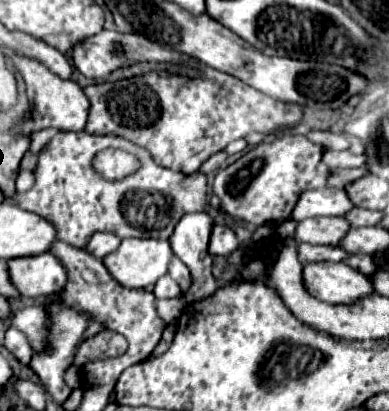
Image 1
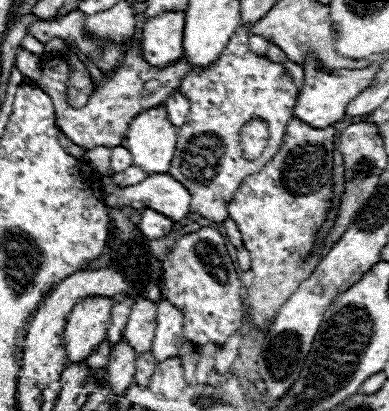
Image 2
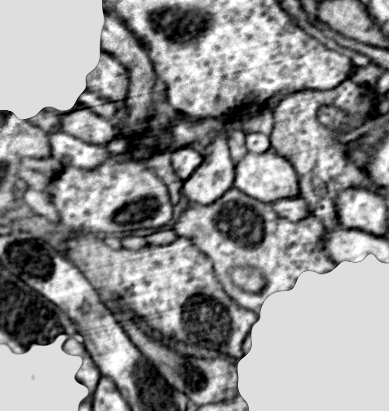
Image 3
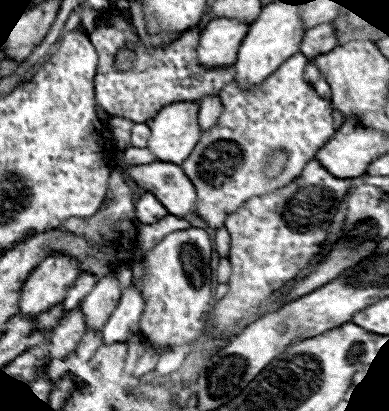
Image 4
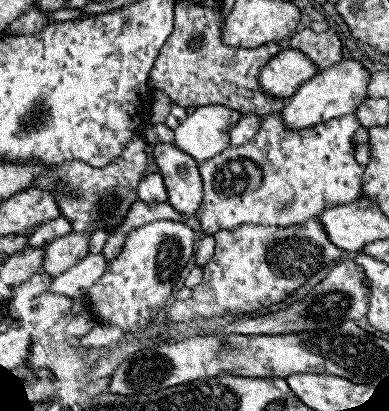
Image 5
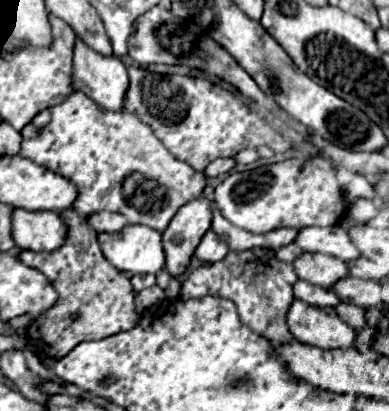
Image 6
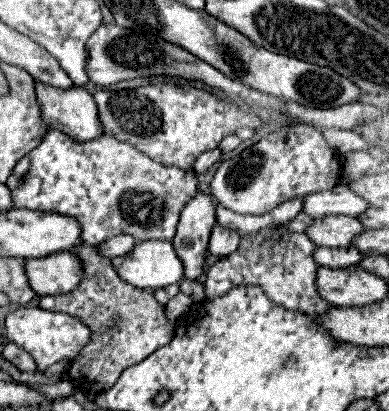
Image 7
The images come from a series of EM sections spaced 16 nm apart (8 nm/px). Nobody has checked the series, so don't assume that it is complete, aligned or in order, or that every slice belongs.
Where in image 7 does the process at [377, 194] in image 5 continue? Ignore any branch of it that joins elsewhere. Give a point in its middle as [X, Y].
[4, 130]

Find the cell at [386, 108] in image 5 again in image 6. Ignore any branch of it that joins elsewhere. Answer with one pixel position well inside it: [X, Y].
[7, 141]

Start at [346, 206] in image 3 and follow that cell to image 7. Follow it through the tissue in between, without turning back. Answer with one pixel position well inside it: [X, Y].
[58, 274]

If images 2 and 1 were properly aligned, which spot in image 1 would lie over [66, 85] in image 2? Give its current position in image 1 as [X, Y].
[107, 358]

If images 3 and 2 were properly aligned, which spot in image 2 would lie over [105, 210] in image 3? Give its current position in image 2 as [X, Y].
[218, 292]

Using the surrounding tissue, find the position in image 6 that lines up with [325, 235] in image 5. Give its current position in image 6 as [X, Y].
[127, 90]

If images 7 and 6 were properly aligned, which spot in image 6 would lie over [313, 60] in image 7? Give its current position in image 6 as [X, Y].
[350, 100]

